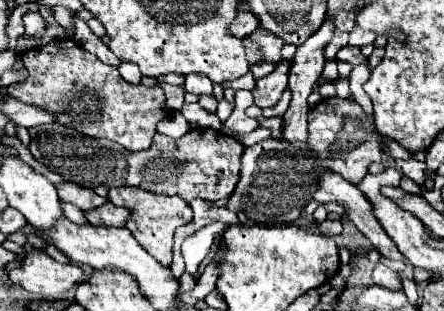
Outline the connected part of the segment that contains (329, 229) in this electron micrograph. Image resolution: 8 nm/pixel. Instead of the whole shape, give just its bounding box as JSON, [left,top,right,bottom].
[319,219,343,235]

